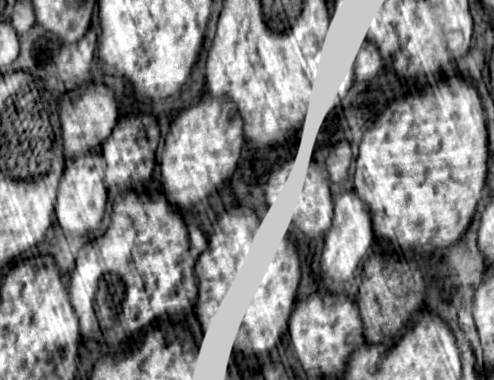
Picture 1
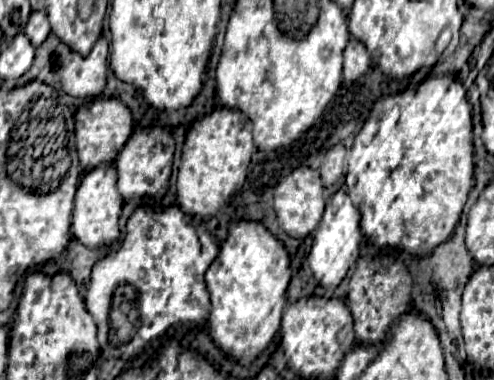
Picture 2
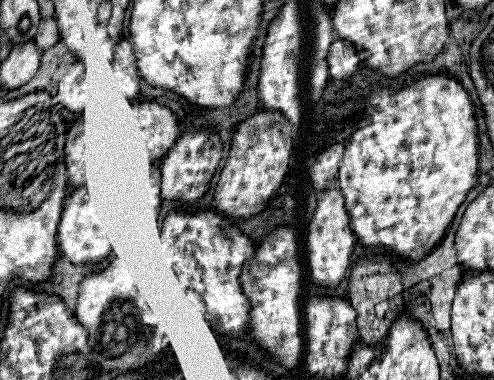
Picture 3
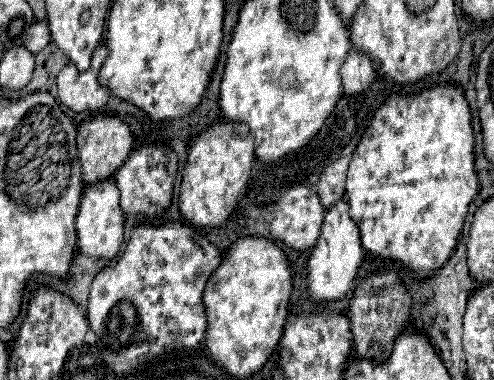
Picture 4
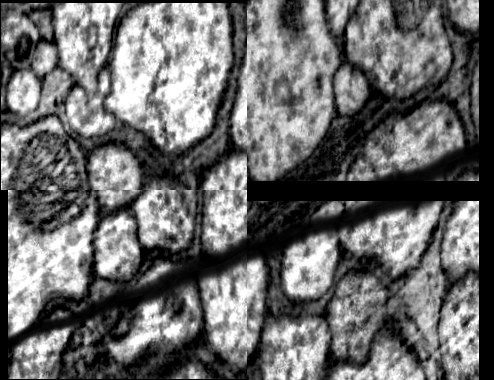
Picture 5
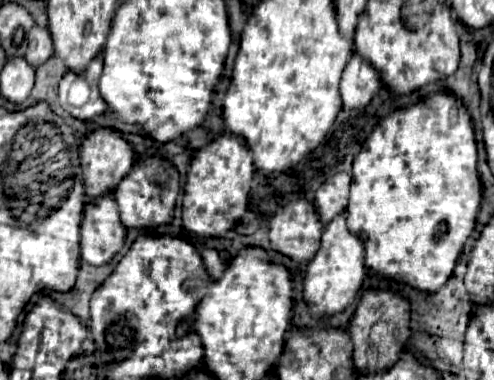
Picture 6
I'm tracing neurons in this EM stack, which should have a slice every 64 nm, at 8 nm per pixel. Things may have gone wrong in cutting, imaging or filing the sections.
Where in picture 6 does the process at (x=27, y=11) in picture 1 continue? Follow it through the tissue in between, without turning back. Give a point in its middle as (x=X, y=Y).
(x=40, y=48)

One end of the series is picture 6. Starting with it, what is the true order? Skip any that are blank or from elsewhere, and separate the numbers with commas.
6, 5, 4, 3, 2, 1

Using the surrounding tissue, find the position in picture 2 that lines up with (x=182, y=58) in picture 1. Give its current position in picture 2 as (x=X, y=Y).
(x=190, y=62)

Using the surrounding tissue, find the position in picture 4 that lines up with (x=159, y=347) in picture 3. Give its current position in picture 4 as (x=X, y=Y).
(x=155, y=340)

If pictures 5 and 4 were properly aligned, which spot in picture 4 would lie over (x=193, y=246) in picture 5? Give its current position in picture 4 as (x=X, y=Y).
(x=173, y=216)

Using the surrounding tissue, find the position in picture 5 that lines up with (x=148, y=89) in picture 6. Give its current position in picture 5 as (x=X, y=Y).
(x=155, y=108)

